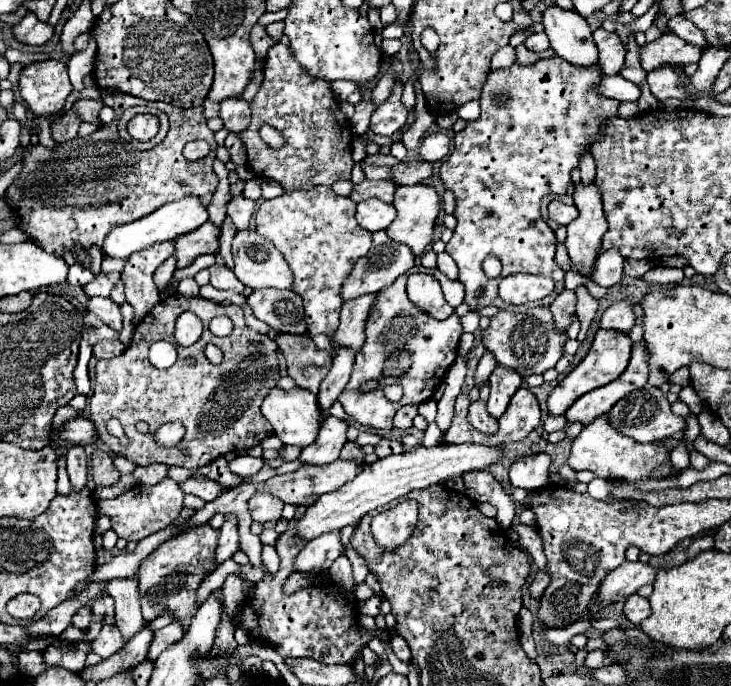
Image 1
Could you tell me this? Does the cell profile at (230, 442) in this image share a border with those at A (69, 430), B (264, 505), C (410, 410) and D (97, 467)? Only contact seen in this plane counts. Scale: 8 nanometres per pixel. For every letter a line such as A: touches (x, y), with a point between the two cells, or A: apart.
A: touches (96, 427)
B: apart
C: apart
D: touches (107, 450)

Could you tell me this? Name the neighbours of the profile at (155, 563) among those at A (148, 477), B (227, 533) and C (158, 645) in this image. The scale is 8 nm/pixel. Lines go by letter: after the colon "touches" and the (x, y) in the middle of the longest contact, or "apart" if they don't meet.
A: apart
B: touches (214, 548)
C: touches (181, 622)

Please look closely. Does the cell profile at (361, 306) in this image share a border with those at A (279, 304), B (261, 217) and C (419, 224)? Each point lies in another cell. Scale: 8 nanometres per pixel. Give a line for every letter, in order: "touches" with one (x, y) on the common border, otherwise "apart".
A: apart
B: touches (339, 319)
C: apart

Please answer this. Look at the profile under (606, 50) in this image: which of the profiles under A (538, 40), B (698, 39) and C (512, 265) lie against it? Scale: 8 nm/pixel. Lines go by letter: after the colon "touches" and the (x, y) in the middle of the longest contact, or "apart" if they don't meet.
A: apart
B: apart
C: touches (600, 68)

